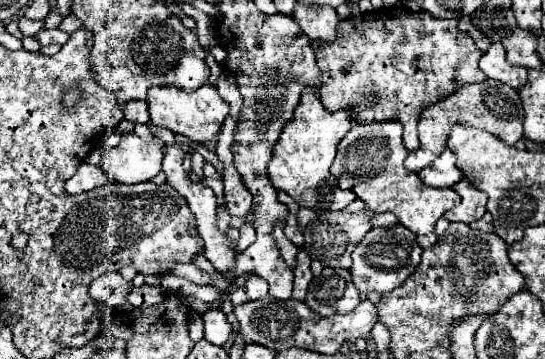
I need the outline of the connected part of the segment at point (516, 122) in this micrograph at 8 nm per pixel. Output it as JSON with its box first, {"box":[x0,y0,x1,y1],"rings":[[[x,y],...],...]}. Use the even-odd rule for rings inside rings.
{"box":[404,80,524,172],"rings":[[[484,80],[480,84],[466,84],[466,86],[458,88],[456,92],[448,94],[446,98],[430,104],[430,108],[426,106],[420,112],[420,120],[418,120],[420,148],[410,152],[404,164],[412,172],[418,172],[420,168],[428,166],[434,158],[438,158],[446,148],[446,138],[450,134],[450,126],[456,122],[466,122],[470,126],[492,132],[500,140],[504,140],[506,144],[514,146],[524,136],[522,134],[522,120],[524,120],[522,102],[520,102],[518,92],[514,88],[510,88],[498,80]]]}

